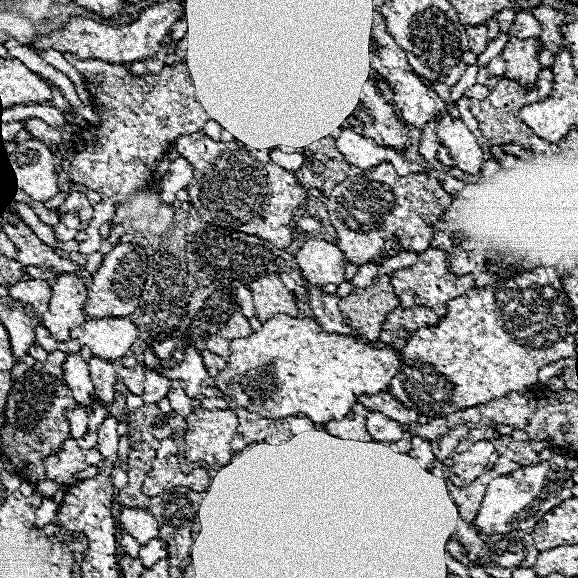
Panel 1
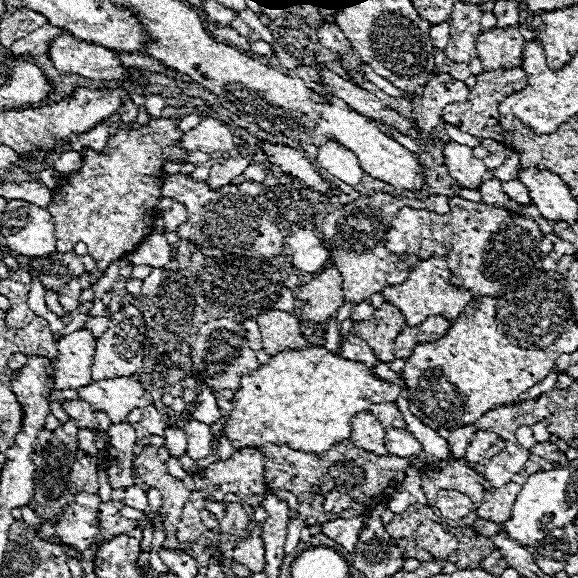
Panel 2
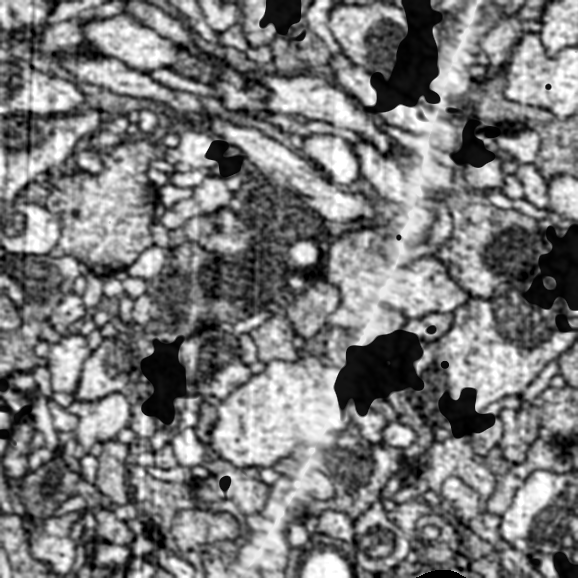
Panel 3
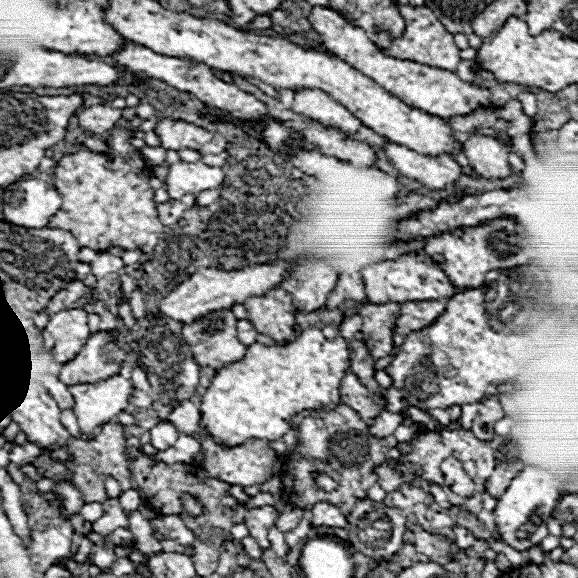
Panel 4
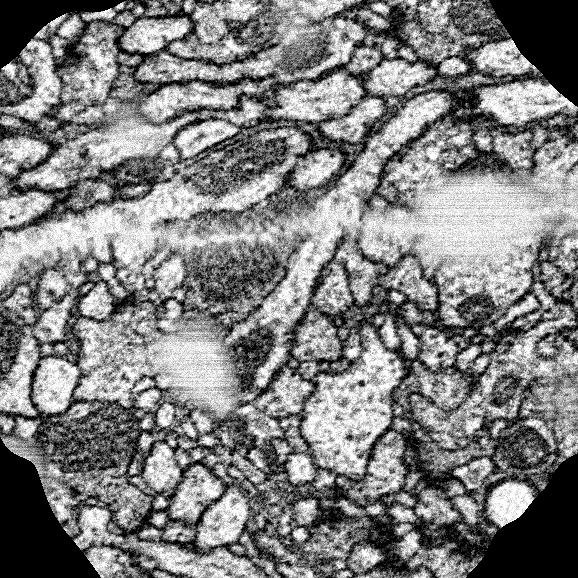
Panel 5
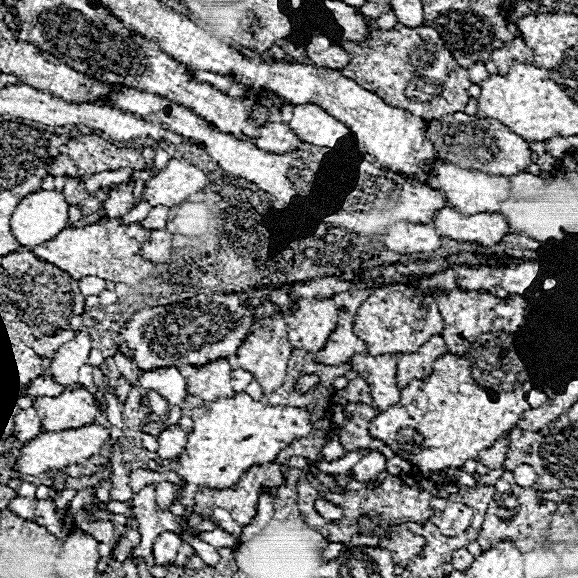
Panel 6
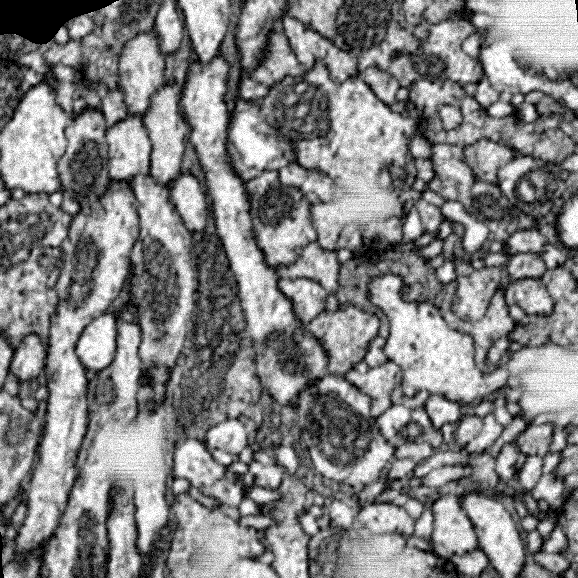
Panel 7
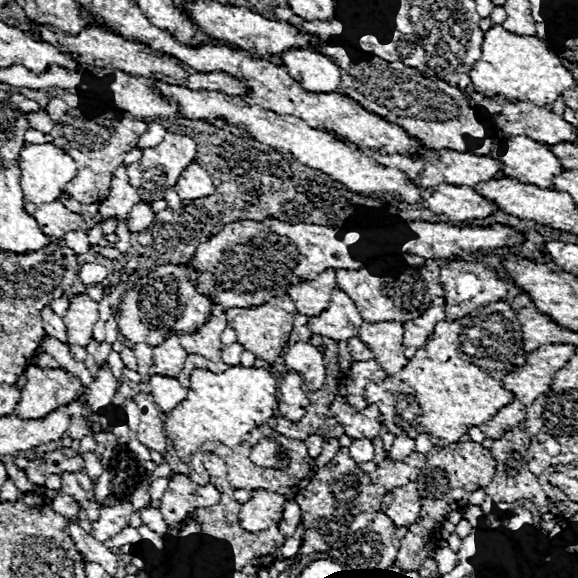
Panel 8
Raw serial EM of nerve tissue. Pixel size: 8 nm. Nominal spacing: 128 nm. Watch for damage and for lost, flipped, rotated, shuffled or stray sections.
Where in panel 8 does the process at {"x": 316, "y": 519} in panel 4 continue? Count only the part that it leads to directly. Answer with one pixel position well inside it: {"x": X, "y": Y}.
{"x": 292, "y": 512}

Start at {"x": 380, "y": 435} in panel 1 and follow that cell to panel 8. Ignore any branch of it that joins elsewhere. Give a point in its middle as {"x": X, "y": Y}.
{"x": 367, "y": 424}

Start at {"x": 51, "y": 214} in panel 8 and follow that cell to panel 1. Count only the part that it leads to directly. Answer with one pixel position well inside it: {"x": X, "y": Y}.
{"x": 143, "y": 114}

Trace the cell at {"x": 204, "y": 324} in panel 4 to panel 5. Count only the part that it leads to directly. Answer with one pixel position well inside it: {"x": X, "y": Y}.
{"x": 285, "y": 397}

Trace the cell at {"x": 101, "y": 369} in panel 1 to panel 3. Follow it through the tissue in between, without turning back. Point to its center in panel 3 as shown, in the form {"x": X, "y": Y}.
{"x": 111, "y": 472}

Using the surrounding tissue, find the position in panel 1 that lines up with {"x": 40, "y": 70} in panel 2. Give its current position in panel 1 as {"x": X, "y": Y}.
{"x": 68, "y": 9}

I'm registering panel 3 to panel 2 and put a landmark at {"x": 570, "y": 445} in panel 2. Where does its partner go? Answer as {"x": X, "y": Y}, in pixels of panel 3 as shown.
{"x": 574, "y": 437}

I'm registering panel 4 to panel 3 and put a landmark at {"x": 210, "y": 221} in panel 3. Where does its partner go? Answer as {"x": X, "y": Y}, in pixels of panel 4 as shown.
{"x": 210, "y": 193}

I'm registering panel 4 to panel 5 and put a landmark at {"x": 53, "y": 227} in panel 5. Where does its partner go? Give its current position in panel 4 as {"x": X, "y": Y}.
{"x": 144, "y": 79}

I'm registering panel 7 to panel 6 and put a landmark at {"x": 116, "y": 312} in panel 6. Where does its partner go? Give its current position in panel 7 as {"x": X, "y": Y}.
{"x": 331, "y": 491}

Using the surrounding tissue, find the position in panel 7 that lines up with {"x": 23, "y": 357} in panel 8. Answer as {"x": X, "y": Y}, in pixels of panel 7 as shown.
{"x": 436, "y": 563}

